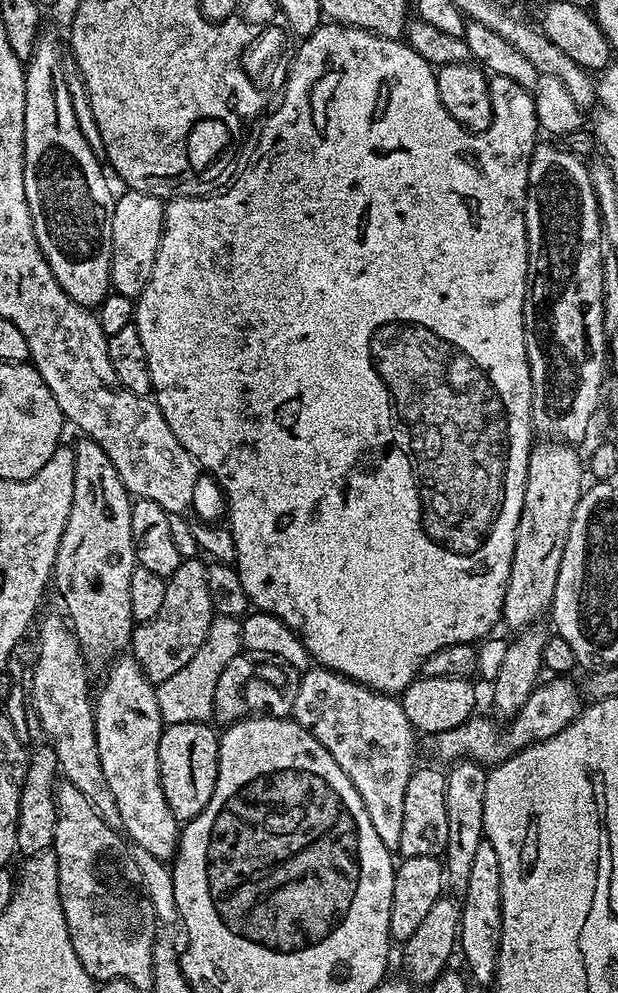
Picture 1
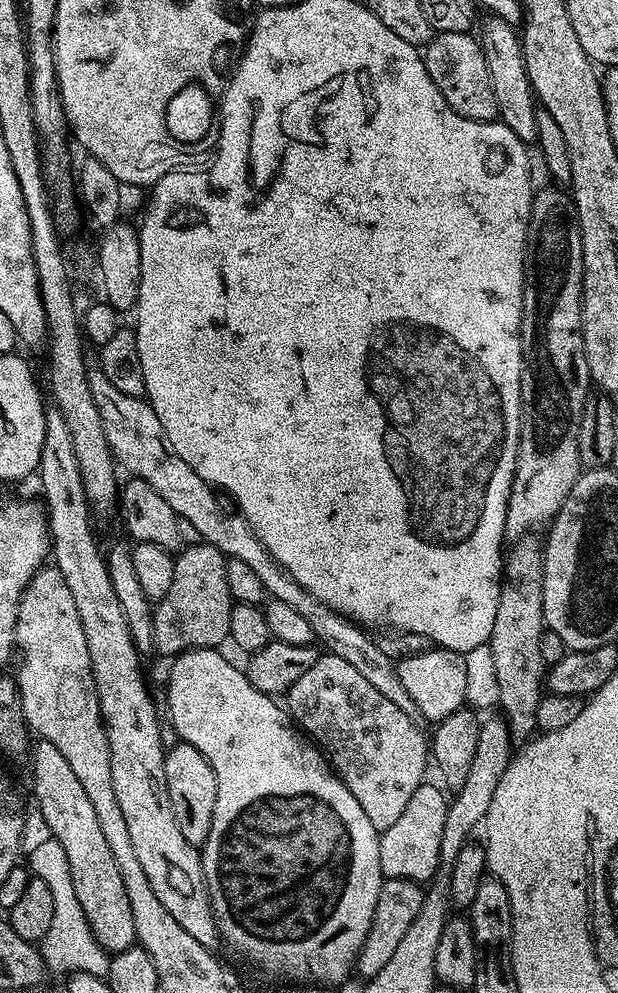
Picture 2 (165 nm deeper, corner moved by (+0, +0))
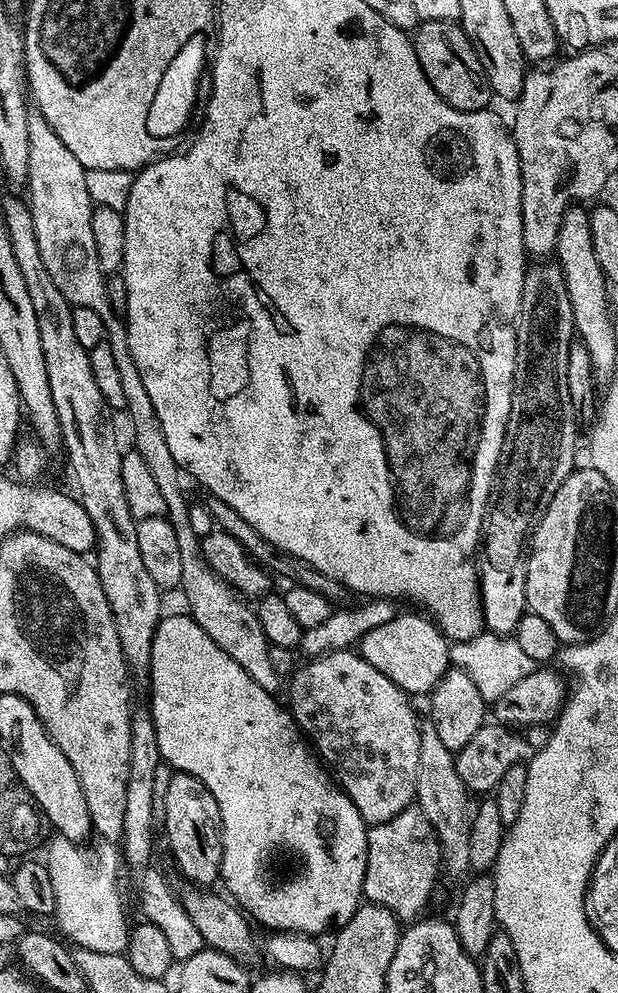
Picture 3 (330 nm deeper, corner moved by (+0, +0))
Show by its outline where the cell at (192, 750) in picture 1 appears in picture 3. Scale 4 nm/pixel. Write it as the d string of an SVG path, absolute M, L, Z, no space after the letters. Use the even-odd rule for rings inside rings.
M173 771L170 786L166 786L166 794L162 797L162 822L163 818L164 832L168 835L168 846L176 859L177 870L196 886L217 883L222 866L222 826L214 794L206 790L197 776Z

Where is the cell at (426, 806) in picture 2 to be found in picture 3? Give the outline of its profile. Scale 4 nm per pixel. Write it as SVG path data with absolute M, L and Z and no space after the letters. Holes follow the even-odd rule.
M413 802L402 814L390 818L390 822L369 827L363 894L367 903L386 906L401 922L415 921L427 906L439 876L442 876L440 843L434 826L430 826L430 818L422 814L419 804Z

